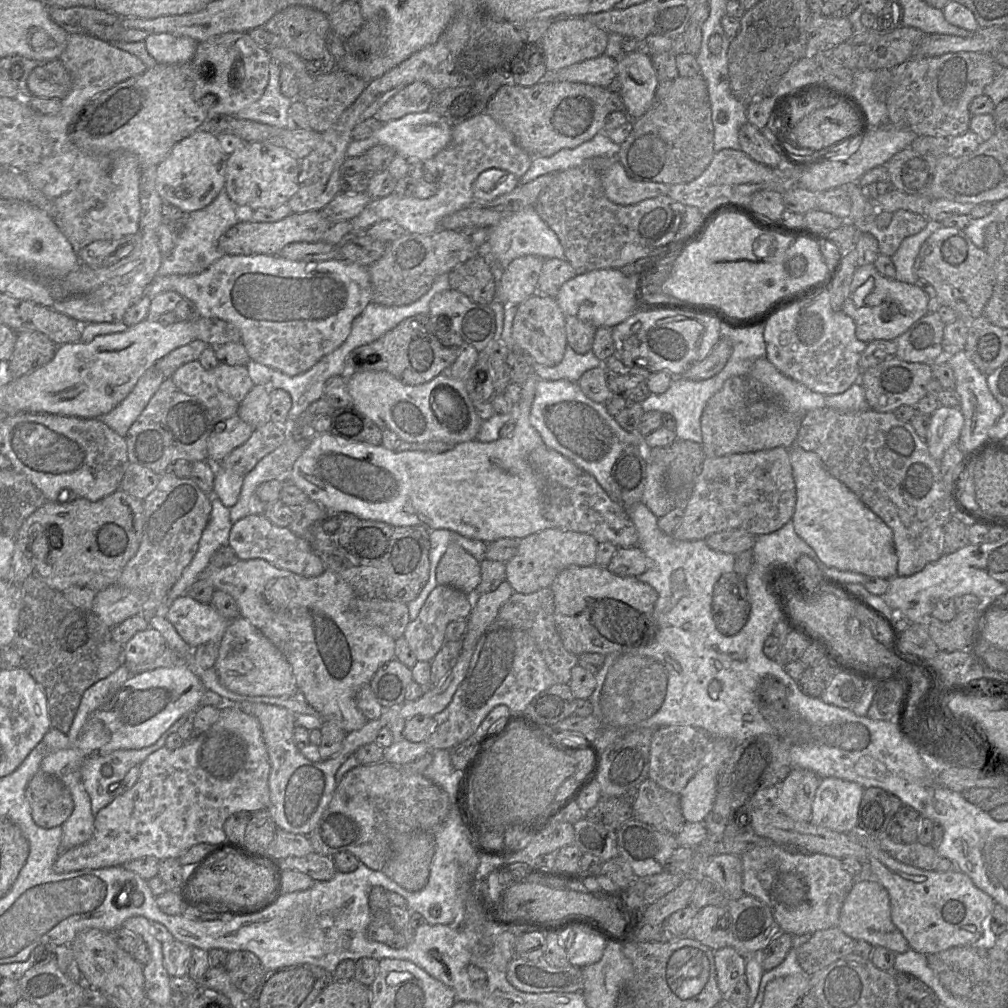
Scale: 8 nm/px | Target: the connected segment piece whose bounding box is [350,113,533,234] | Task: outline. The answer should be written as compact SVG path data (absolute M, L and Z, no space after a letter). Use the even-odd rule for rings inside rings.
M487 113L476 115L453 127L450 142L433 158L440 172L435 195L419 199L415 196L403 197L394 192L371 200L358 216L350 220L353 228L362 234L375 223L390 220L403 227L406 233L431 234L439 229L443 217L468 206L474 200L472 184L482 172L500 169L520 179L530 168L533 159L517 144L514 135Z

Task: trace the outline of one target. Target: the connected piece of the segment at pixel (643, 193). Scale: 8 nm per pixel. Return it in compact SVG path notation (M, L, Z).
M616 160L601 175L605 196L614 204L628 206L645 199L667 195L669 187L662 183L633 181Z

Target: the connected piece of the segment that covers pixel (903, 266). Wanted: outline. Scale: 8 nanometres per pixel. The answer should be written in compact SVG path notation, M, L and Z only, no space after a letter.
M928 220L927 225L920 232L901 242L897 251L891 256L896 271L895 280L907 284L916 283L918 277L913 271L915 258L925 240L941 227L943 227L941 222Z

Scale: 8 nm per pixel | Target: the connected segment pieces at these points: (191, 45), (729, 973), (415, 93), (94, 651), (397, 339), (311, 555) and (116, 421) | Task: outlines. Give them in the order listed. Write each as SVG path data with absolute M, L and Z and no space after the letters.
M168 33L153 34L145 40L148 53L159 64L188 64L192 61L199 43L189 37Z
M733 947L714 952L718 988L725 996L740 979L745 979L746 959Z
M411 83L380 107L375 118L384 124L408 114L427 112L431 108L436 92L427 83Z
M36 574L26 578L21 589L23 608L11 646L22 657L22 667L27 669L45 690L51 728L68 733L84 692L125 665L124 644L112 639L111 629L95 613L75 607L64 597L63 591L50 587Z
M414 315L401 321L375 341L356 347L345 360L342 377L365 371L385 371L406 385L424 384L446 373L458 356L458 347L445 347L436 335L429 315Z
M264 514L248 515L233 523L228 545L235 551L238 560L262 559L304 577L316 577L326 570L307 540L295 535L288 527L273 524Z
M161 360L139 378L128 396L116 408L99 418L120 436L126 437L131 425L145 409L162 382L167 379L157 368Z

